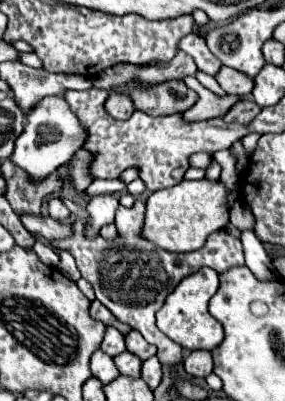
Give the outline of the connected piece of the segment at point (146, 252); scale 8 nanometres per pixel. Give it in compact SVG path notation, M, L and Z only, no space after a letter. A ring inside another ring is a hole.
M146 195L136 199L136 203L132 207L122 207L122 237L116 241L106 241L102 237L98 237L94 241L86 239L84 237L84 223L88 217L86 209L66 201L68 209L76 215L74 235L70 239L56 241L52 245L58 249L70 249L78 263L82 277L86 281L90 281L90 285L94 287L96 299L104 307L108 307L118 321L128 323L132 329L138 329L148 343L156 345L156 349L158 349L156 357L160 359L162 365L174 365L174 363L182 361L182 347L178 343L174 343L172 339L168 339L164 333L160 333L160 329L156 327L156 317L154 317L156 311L162 307L168 293L184 277L188 277L188 273L194 273L204 265L216 269L218 273L224 273L232 267L243 265L243 247L239 238L226 233L226 231L216 231L206 239L206 245L194 253L168 253L164 249L156 249L152 243L140 239L140 235L138 235L140 227L142 227L142 219L144 219L144 203L146 203L144 199L146 199Z

